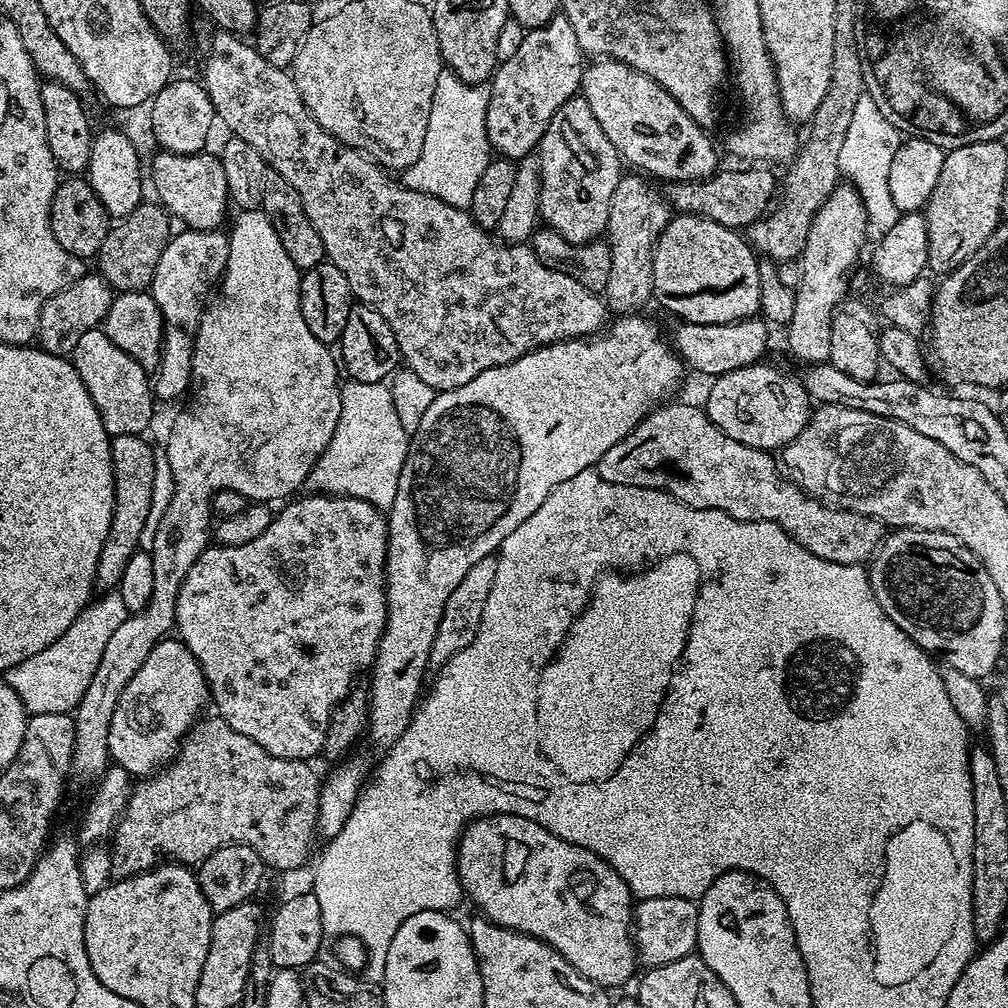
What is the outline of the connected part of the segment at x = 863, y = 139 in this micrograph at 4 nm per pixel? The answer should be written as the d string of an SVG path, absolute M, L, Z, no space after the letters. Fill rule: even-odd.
M862 99L858 106L854 106L850 130L846 130L846 142L842 142L842 154L838 154L838 166L841 177L858 190L873 229L889 228L897 218L892 213L894 201L890 196L889 179L890 166L893 165L894 154L901 141L902 133L884 117L882 110L874 107L871 100Z

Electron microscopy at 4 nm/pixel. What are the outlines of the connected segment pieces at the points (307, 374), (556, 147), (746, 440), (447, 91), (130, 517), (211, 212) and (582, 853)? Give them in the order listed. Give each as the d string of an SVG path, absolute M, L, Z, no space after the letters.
M263 207L245 208L235 214L232 232L227 233L228 264L218 291L205 307L196 331L188 405L177 414L168 432L166 455L176 489L170 498L170 506L166 506L162 514L162 522L158 524L158 534L154 534L154 546L150 550L154 562L152 597L146 607L131 613L126 622L114 630L106 651L98 661L98 670L94 670L94 678L90 678L90 686L86 686L86 694L82 694L76 706L72 755L75 779L92 782L109 768L110 718L114 718L114 706L122 690L126 690L130 678L134 678L134 674L142 670L142 662L150 658L150 650L154 650L157 642L173 631L178 590L186 574L190 574L190 566L198 562L210 544L210 533L214 528L214 493L234 490L252 502L284 502L295 497L304 488L307 476L326 450L338 424L339 410L342 408L339 401L342 376L333 349L318 342L318 338L310 334L306 318L302 318L301 269L290 262L290 254L286 254L282 241L278 239L278 230L274 230L274 222L270 222Z
M583 95L570 97L550 118L550 126L540 140L538 149L540 157L540 220L547 227L553 228L566 242L590 244L605 235L610 218L610 198L614 198L614 186L618 186L622 175L622 161L618 150L602 134L594 110L584 101Z
M757 362L715 377L708 392L706 411L710 422L734 438L734 442L772 452L783 450L787 444L794 442L794 438L798 438L798 434L802 434L812 417L814 401L797 377L795 380L764 363Z
M440 71L434 102L430 102L430 126L426 126L426 138L422 138L422 154L418 154L418 162L402 172L402 183L410 190L442 198L450 206L471 205L478 178L482 178L482 170L486 170L494 152L486 134L488 90L488 84L467 84L450 71Z
M134 434L111 437L116 505L96 567L95 587L100 590L112 590L119 585L122 570L126 570L126 562L130 562L130 558L140 548L142 530L150 518L150 506L154 498L154 462L157 453L152 452L151 446L144 439L143 435Z
M163 150L157 151L157 156L152 160L152 184L156 187L155 199L163 204L165 209L177 221L181 220L181 225L198 232L211 232L221 227L224 215L230 209L228 199L228 187L226 186L226 170L222 170L219 155L211 151L195 152L187 156L186 154L174 154Z
M497 812L495 816L479 816L464 829L464 833L460 835L460 847L456 853L456 873L460 876L460 885L464 888L464 896L472 899L480 907L479 915L483 919L491 920L493 924L503 928L544 940L551 948L558 950L558 954L562 954L562 958L566 958L566 962L570 962L570 966L574 966L574 970L578 970L578 974L590 978L590 982L600 985L605 990L613 990L612 988L618 987L619 984L626 983L632 975L634 975L633 977L637 975L638 953L632 926L634 897L622 877L598 854L558 838L550 830L538 826L538 822L530 822L530 818Z

